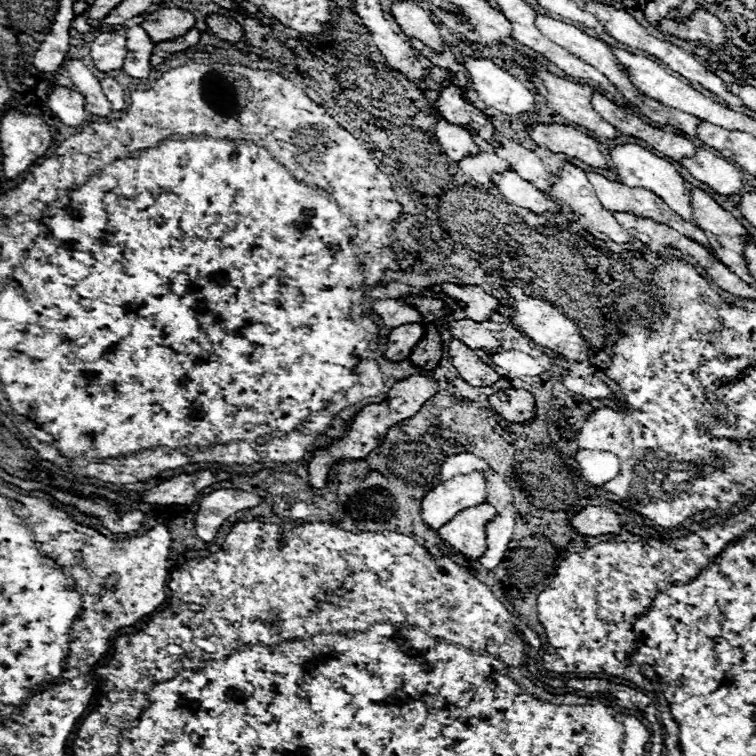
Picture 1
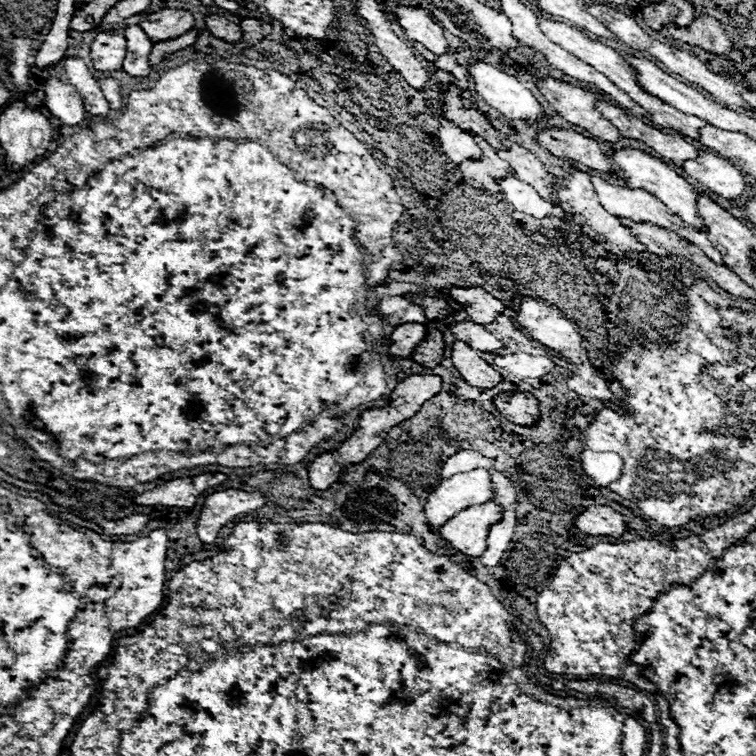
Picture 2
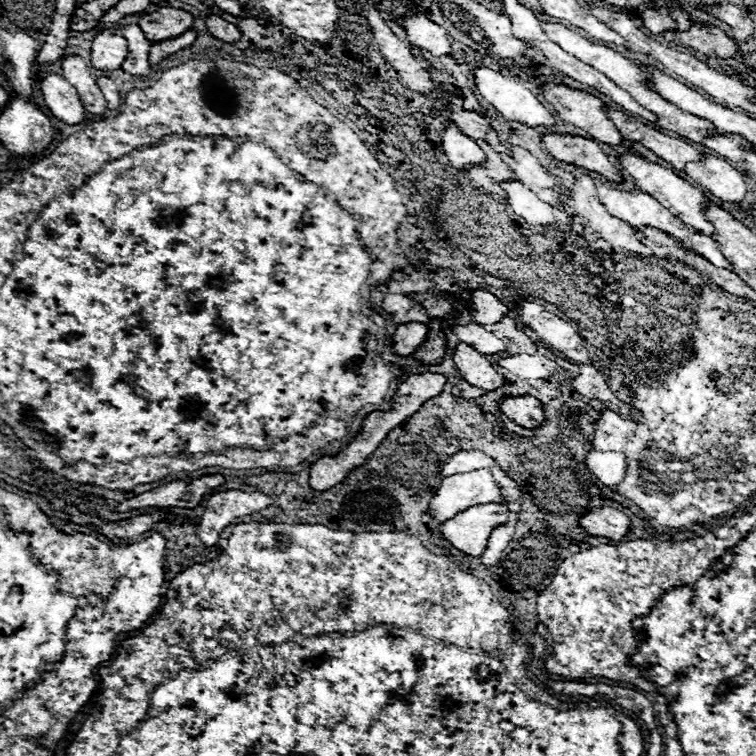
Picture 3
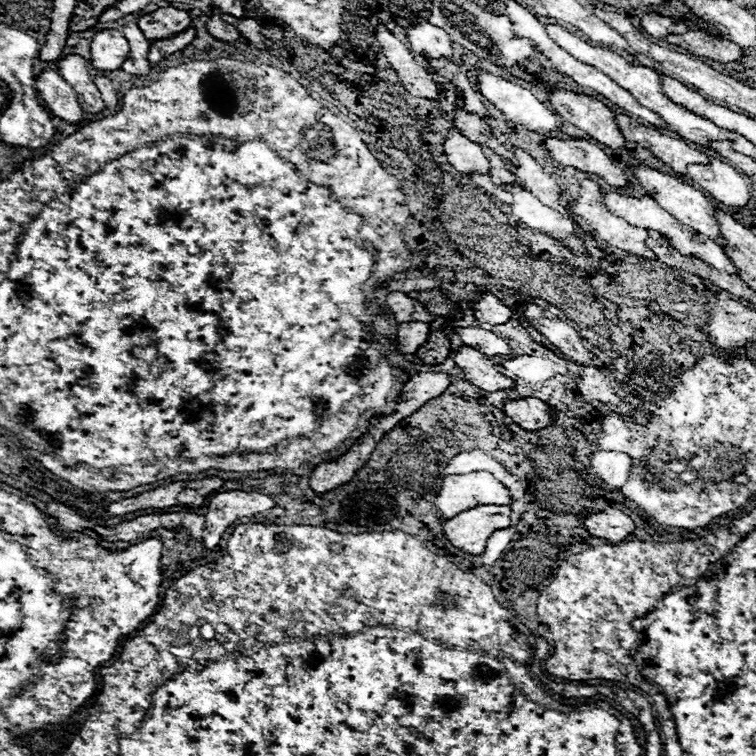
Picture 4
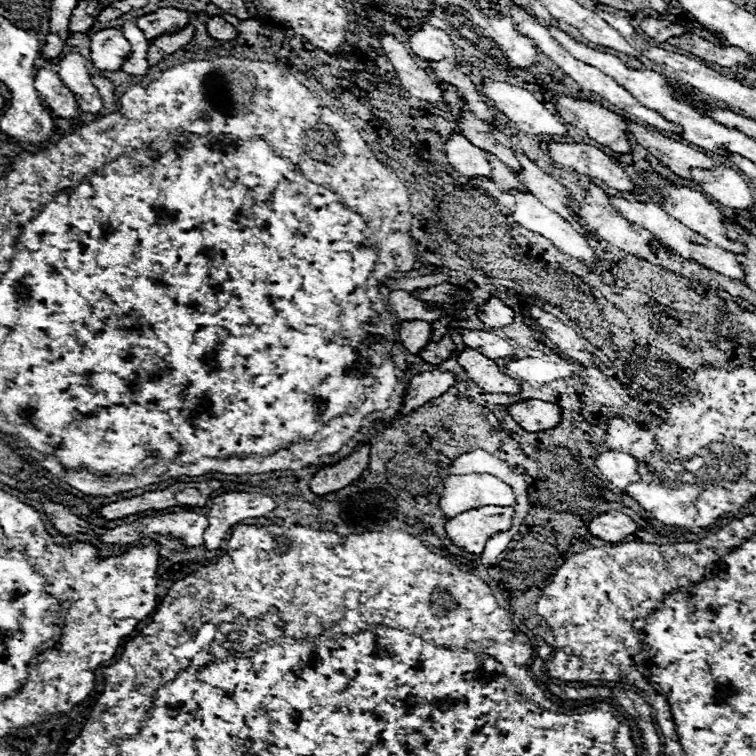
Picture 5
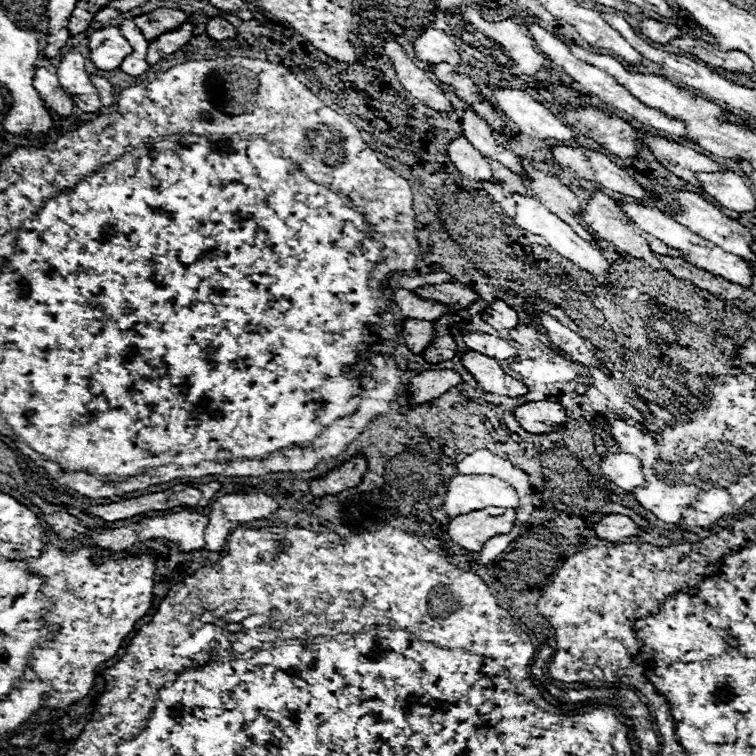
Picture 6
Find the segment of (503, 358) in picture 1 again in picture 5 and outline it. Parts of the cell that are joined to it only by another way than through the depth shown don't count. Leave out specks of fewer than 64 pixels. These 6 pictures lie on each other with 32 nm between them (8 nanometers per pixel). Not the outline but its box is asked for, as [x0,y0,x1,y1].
[506,356,572,384]

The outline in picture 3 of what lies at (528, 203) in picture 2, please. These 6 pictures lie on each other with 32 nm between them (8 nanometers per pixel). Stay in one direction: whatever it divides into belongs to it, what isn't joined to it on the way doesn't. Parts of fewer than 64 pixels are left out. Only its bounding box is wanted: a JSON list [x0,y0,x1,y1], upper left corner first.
[500,180,570,226]

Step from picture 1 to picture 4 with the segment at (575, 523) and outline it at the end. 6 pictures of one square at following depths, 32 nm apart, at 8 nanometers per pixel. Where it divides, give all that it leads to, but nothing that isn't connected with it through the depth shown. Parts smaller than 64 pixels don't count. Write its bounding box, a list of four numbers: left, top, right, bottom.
[582,508,634,542]

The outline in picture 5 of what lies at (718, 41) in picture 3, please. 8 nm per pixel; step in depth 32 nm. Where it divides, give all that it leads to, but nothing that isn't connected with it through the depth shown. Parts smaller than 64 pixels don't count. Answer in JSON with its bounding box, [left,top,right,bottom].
[668,32,748,66]

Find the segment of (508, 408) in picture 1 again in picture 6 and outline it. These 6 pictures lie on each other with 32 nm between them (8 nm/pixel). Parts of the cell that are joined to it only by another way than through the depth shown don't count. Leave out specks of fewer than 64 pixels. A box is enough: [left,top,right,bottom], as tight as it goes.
[514,400,566,434]

